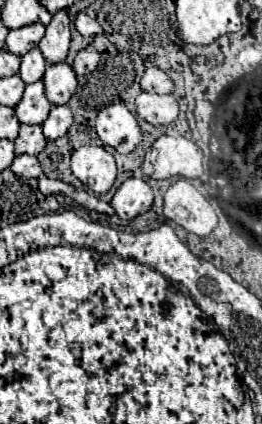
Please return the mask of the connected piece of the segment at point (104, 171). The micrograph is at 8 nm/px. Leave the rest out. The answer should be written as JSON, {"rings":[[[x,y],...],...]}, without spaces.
{"rings":[[[85,145],[73,151],[71,171],[87,189],[97,195],[107,193],[117,175],[113,155],[99,145]]]}

